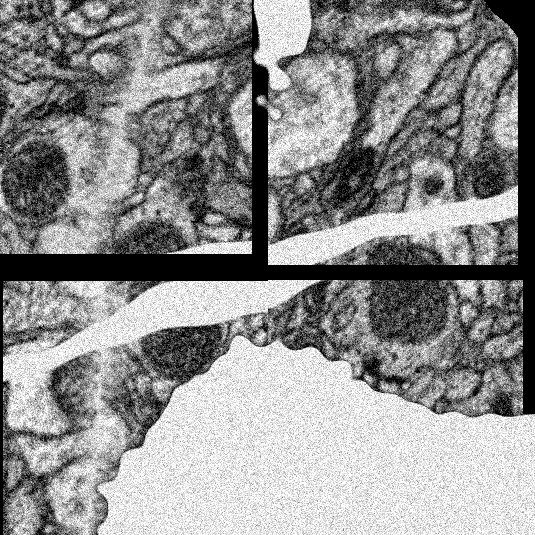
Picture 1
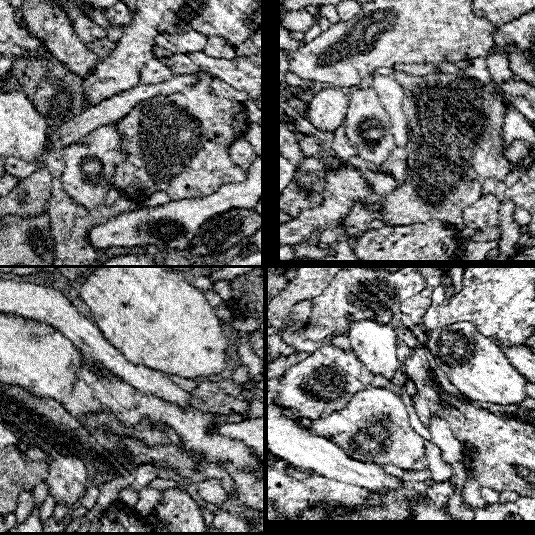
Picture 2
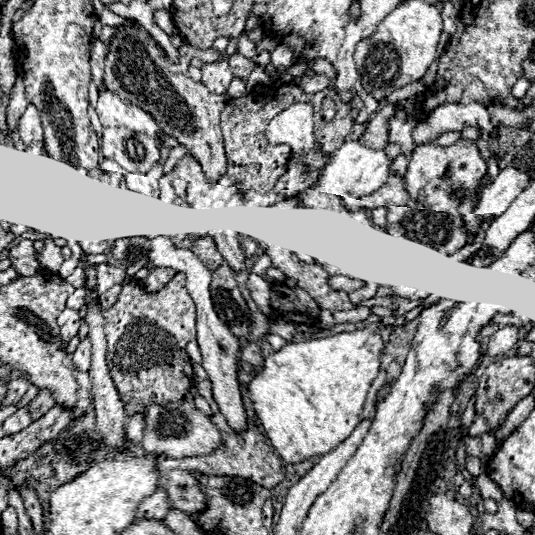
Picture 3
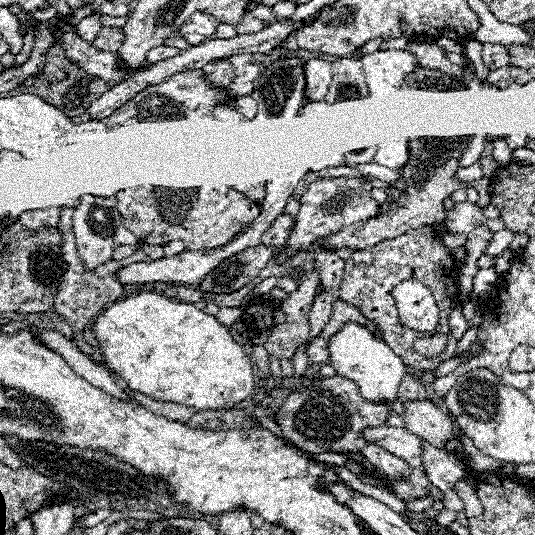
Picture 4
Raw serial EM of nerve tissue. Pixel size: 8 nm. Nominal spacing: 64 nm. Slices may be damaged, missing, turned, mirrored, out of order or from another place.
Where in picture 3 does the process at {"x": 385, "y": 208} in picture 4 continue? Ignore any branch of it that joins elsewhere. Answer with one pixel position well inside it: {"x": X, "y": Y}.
{"x": 141, "y": 70}

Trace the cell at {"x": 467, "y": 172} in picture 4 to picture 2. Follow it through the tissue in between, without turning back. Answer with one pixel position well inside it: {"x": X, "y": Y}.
{"x": 516, "y": 125}

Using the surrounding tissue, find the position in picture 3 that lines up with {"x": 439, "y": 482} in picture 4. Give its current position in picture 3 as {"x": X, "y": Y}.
{"x": 456, "y": 122}

